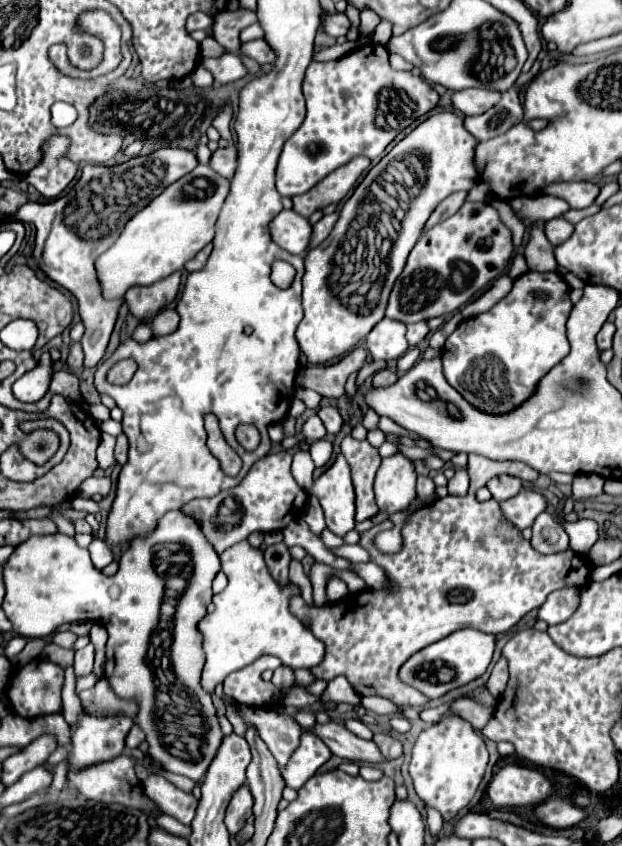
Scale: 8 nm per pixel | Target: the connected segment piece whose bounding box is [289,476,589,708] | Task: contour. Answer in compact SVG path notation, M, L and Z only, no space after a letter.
M479 476L475 482L471 482L467 496L445 496L417 510L417 514L413 514L413 518L409 518L409 522L405 522L405 526L401 528L405 542L399 554L379 554L373 546L375 534L391 528L391 522L381 522L375 524L371 530L361 532L359 546L369 552L371 562L385 570L389 580L387 588L365 588L361 592L347 594L341 602L325 604L321 608L309 606L301 596L291 598L291 614L295 614L303 624L309 624L309 630L315 634L315 638L325 644L325 658L321 660L321 664L311 668L311 674L317 680L329 682L335 676L345 676L359 696L383 696L395 702L399 708L423 706L429 702L429 698L403 684L397 676L401 664L411 654L461 628L477 628L485 634L507 632L527 612L539 608L553 590L579 584L585 586L589 582L589 562L585 558L579 558L577 552L569 550L563 554L541 556L521 536L521 530L511 526L503 518L498 501L491 498L485 502L477 502L475 492L485 486L485 482L487 480Z

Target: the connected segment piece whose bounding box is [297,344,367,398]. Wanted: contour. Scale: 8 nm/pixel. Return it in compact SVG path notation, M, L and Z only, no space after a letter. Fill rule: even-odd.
M355 346L345 358L335 364L319 364L319 366L303 366L297 374L297 386L319 392L325 398L341 398L345 394L345 380L351 372L359 370L365 364L367 352L365 346Z

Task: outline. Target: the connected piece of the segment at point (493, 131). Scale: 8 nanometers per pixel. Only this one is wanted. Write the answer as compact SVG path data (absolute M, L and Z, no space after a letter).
M515 88L507 90L501 100L489 108L485 114L479 116L467 116L465 128L477 138L477 140L489 140L499 134L505 134L511 126L519 124L523 118L523 106L521 98Z

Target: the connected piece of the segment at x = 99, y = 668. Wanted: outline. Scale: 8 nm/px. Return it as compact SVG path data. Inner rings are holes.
M93 624L91 632L89 632L91 642L97 648L97 658L95 658L95 668L93 672L97 674L97 678L103 676L103 666L105 666L105 642L107 642L107 630L101 624Z

